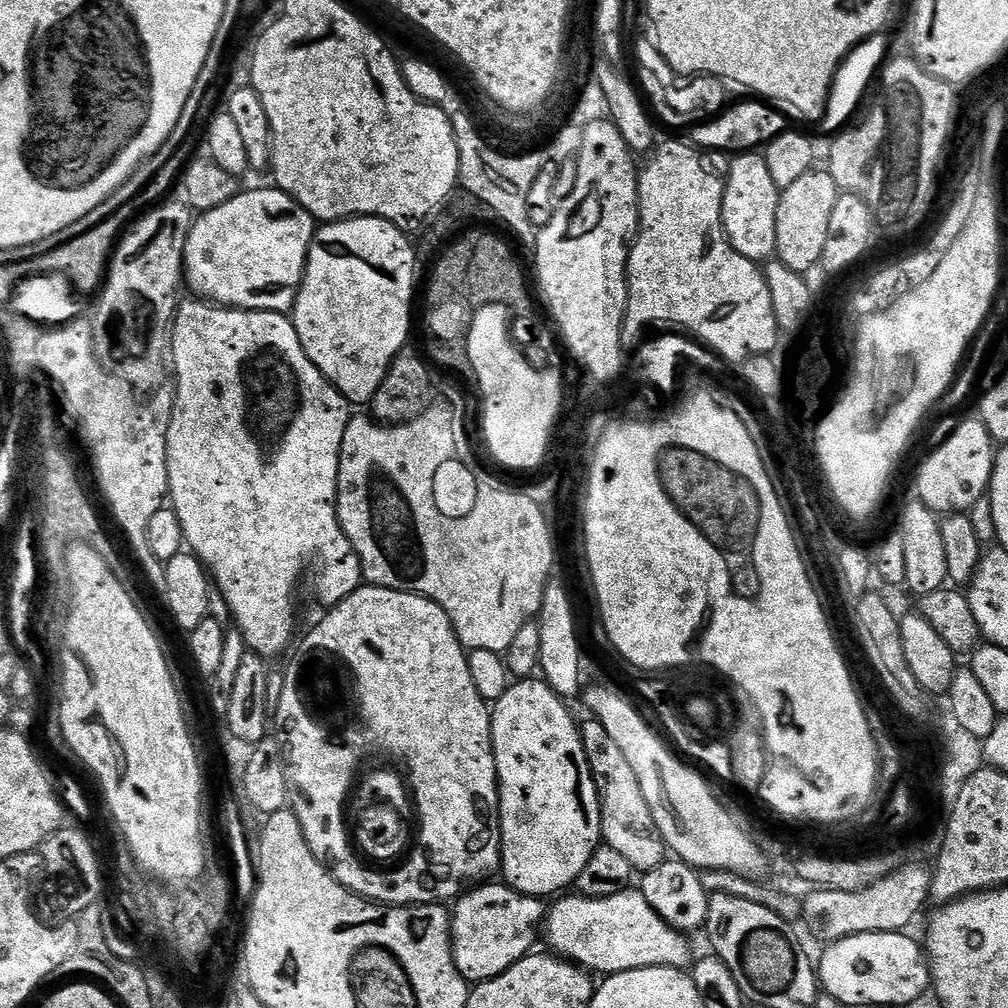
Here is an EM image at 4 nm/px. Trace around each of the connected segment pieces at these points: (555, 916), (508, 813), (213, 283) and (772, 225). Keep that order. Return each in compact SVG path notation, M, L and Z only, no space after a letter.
M639 890L593 900L589 896L564 894L556 902L553 908L551 905L547 909L542 925L543 931L548 931L548 944L552 947L549 949L589 973L611 974L639 968L683 969L684 963L693 959L689 937L669 926Z
M540 678L516 680L502 694L500 700L495 701L491 709L492 714L492 745L494 746L494 762L498 770L498 782L500 783L500 872L503 883L515 892L521 892L527 896L539 896L541 898L555 897L565 890L571 889L576 883L578 874L586 862L594 854L594 850L602 843L600 834L600 795L594 786L594 774L590 770L590 762L586 758L586 750L582 746L580 737L580 724L572 717L572 712L567 708L565 697L560 696L553 688L544 683Z
M275 186L269 188L252 188L249 192L240 190L236 196L230 198L228 202L223 202L216 209L197 215L195 223L189 232L184 252L183 283L189 288L193 297L211 302L216 306L225 308L244 308L247 312L282 312L291 313L296 295L300 289L300 284L304 280L304 267L308 261L308 251L312 245L312 239L316 236L318 221L315 216L311 216L293 196L287 196Z
M745 150L731 157L728 165L728 181L722 202L722 222L730 246L757 262L768 262L776 255L778 242L778 202L781 189L774 186L766 158L756 150Z

